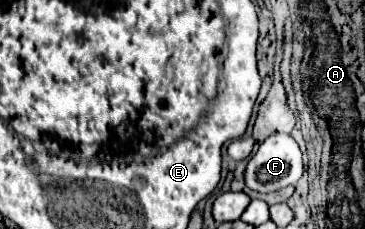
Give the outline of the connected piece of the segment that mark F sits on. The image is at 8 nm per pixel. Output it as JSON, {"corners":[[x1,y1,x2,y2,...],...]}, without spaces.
{"corners":[[276,134,266,138,258,152,248,160,244,182,250,190,268,194,290,184,302,176,302,152,290,134]]}

